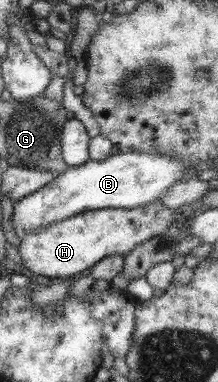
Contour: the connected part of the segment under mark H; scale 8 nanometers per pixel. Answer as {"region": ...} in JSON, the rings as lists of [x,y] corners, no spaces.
{"region":[[[154,199],[141,207],[131,209],[89,210],[72,215],[46,227],[38,227],[20,238],[17,247],[22,264],[29,272],[41,278],[72,280],[77,273],[95,265],[109,255],[127,256],[137,245],[162,235],[174,225],[180,211],[169,209]]]}

